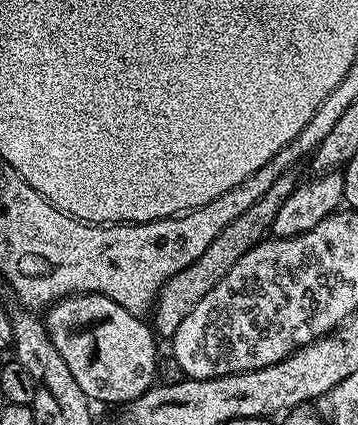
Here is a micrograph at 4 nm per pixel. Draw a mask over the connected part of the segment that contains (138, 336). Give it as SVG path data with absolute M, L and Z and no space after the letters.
M76 295L54 304L49 314L45 319L47 329L65 365L69 365L69 373L73 373L88 399L96 404L126 405L144 395L156 382L156 332L148 325L147 328L140 316L117 305L117 301L104 295Z

